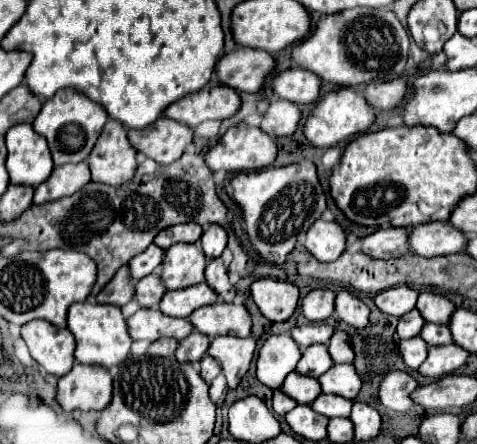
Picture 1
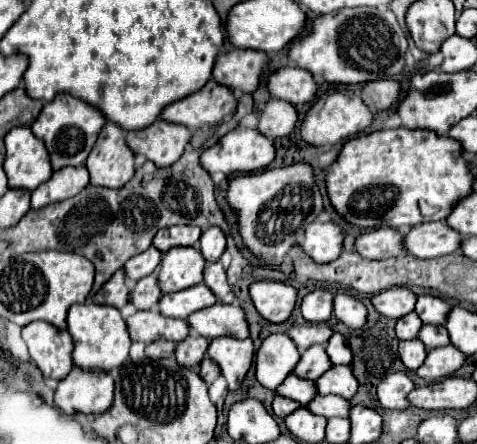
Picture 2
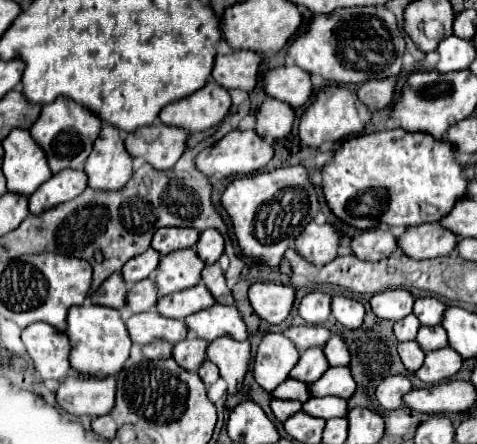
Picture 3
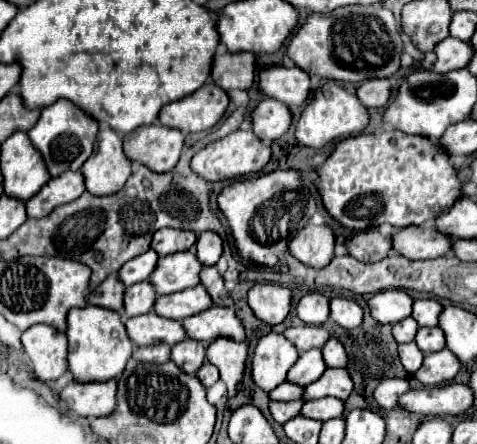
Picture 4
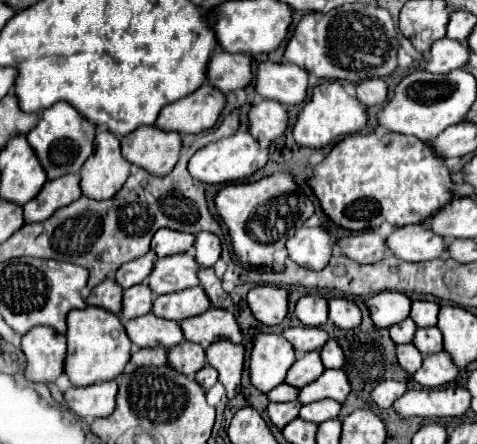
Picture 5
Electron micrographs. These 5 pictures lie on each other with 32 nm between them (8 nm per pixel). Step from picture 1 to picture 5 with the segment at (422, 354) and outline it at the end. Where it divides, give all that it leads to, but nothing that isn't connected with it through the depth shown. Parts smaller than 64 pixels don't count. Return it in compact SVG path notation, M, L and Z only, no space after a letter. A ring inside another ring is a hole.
M412 342L396 346L396 358L398 358L398 364L402 366L402 370L408 372L410 376L422 366L422 354L416 350L416 346Z

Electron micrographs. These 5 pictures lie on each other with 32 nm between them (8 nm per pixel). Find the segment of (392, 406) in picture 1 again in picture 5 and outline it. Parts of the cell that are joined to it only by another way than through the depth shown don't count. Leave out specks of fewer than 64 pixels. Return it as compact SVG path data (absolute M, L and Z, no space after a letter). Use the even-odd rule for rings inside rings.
M384 380L380 382L372 392L370 392L370 398L372 402L378 406L378 408L392 408L394 400L398 400L402 394L406 392L406 384L404 382L398 382L398 380Z

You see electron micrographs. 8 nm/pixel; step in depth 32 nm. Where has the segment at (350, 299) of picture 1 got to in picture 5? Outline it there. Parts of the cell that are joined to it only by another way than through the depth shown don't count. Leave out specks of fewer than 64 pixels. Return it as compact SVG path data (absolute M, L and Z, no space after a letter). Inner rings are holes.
M332 298L328 302L328 316L330 322L336 324L338 328L356 328L360 324L360 310L354 302L346 298Z

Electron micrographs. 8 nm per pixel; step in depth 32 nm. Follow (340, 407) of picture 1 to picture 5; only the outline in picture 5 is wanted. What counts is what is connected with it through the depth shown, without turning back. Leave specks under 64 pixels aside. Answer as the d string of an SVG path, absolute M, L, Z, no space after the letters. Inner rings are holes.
M320 400L320 402L312 402L300 408L300 418L320 424L324 420L336 418L340 412L340 404L336 400Z

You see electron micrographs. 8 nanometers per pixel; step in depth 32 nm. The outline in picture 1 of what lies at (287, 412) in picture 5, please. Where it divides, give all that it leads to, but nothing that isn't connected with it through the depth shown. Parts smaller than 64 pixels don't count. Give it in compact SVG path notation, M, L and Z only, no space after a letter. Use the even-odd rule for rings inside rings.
M274 390L274 398L272 398L272 408L278 416L286 416L288 410L296 408L296 400L292 400L290 396L282 394L280 390Z

